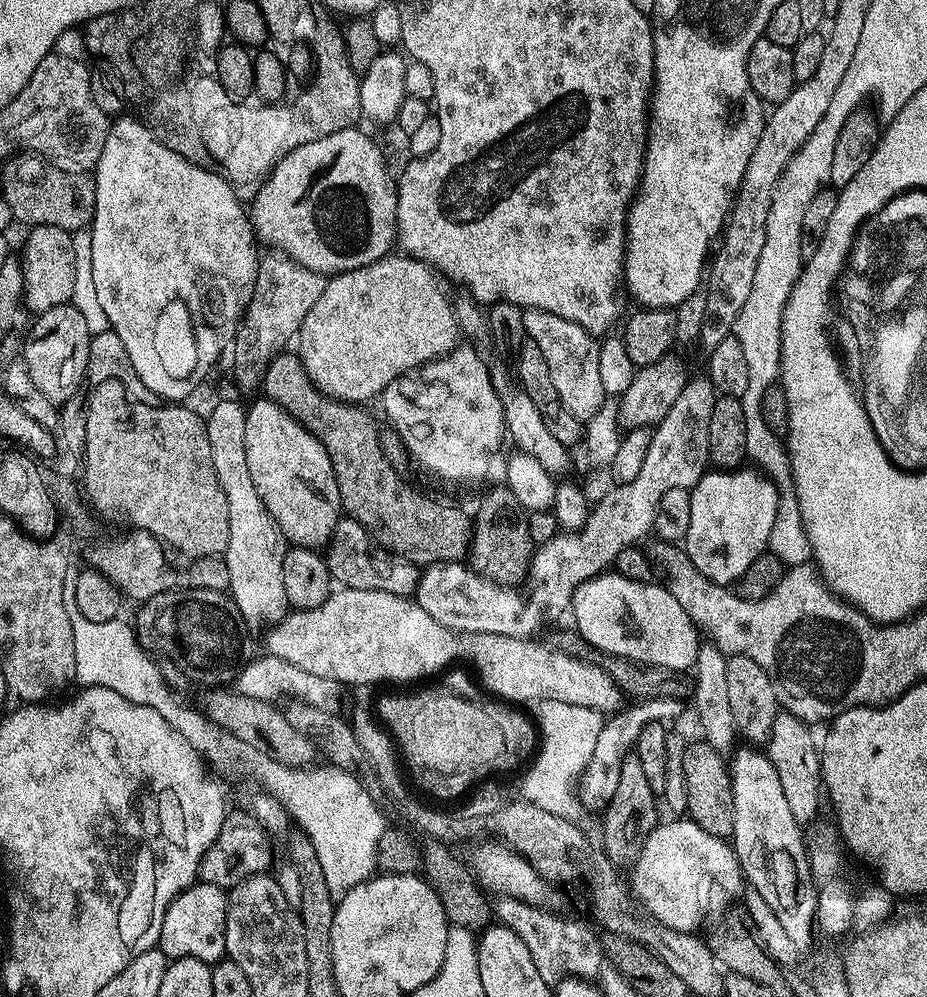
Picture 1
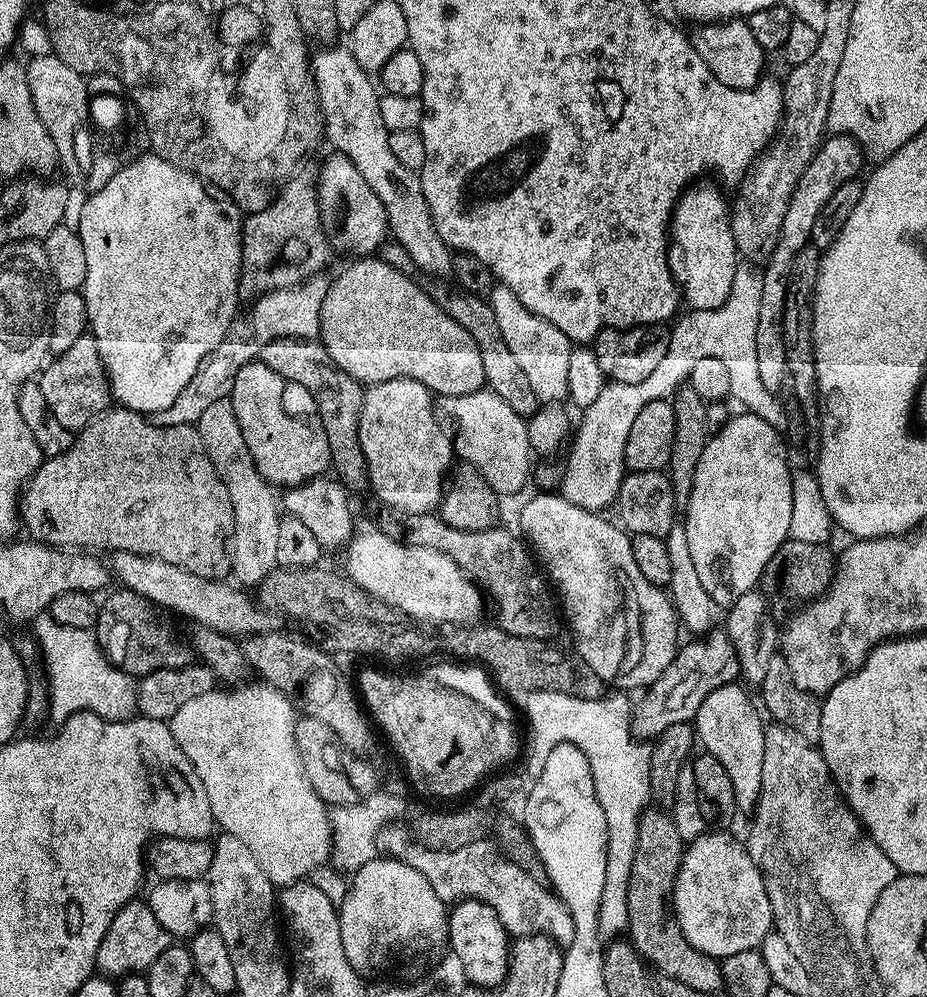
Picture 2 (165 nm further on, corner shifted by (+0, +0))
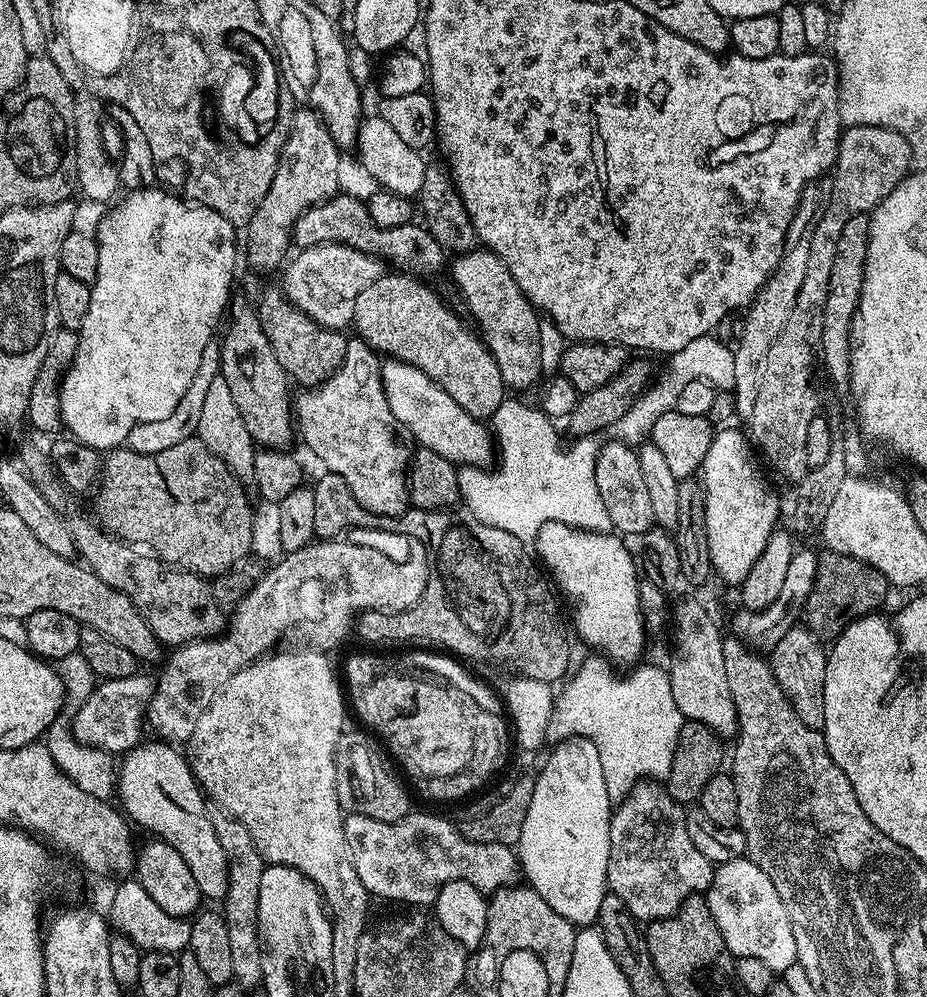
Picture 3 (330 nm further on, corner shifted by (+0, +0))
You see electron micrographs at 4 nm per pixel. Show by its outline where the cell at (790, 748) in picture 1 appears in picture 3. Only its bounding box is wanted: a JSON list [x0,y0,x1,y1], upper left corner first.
[770,626,828,730]

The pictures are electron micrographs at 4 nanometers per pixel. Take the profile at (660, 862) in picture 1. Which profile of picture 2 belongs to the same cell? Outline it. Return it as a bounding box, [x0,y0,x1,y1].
[672,830,774,958]

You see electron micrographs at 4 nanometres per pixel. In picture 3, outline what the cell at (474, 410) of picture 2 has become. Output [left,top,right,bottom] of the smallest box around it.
[380,358,493,468]

